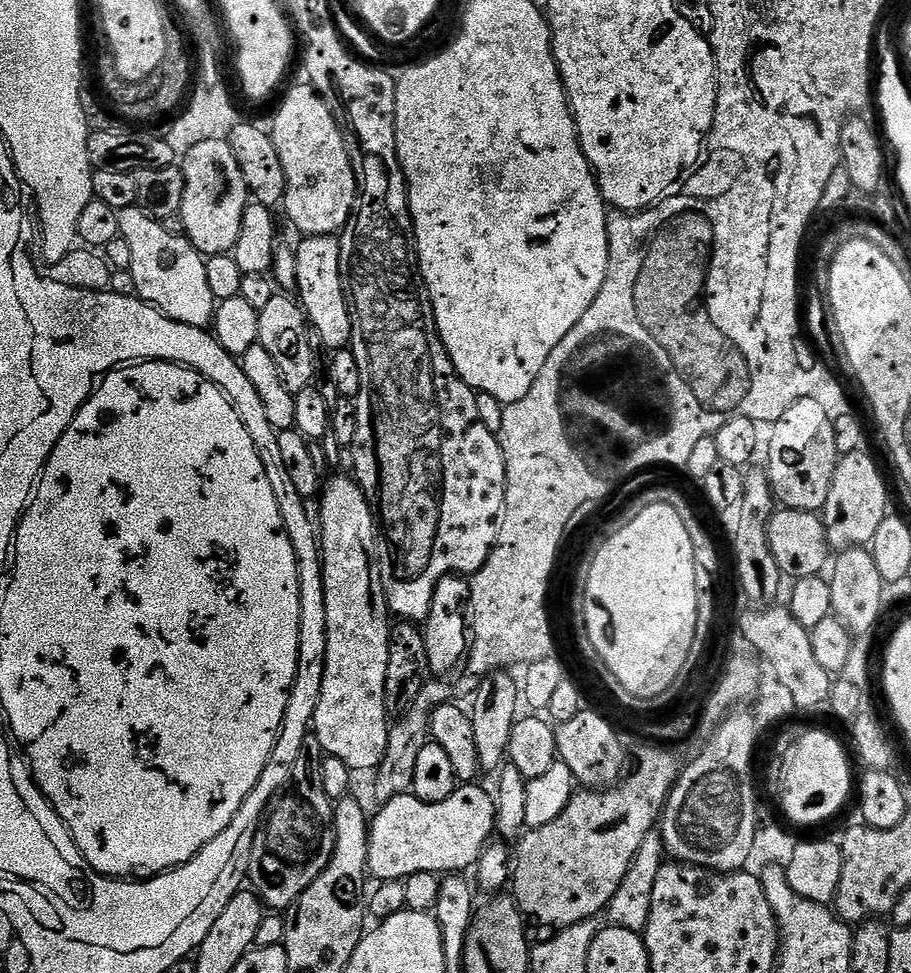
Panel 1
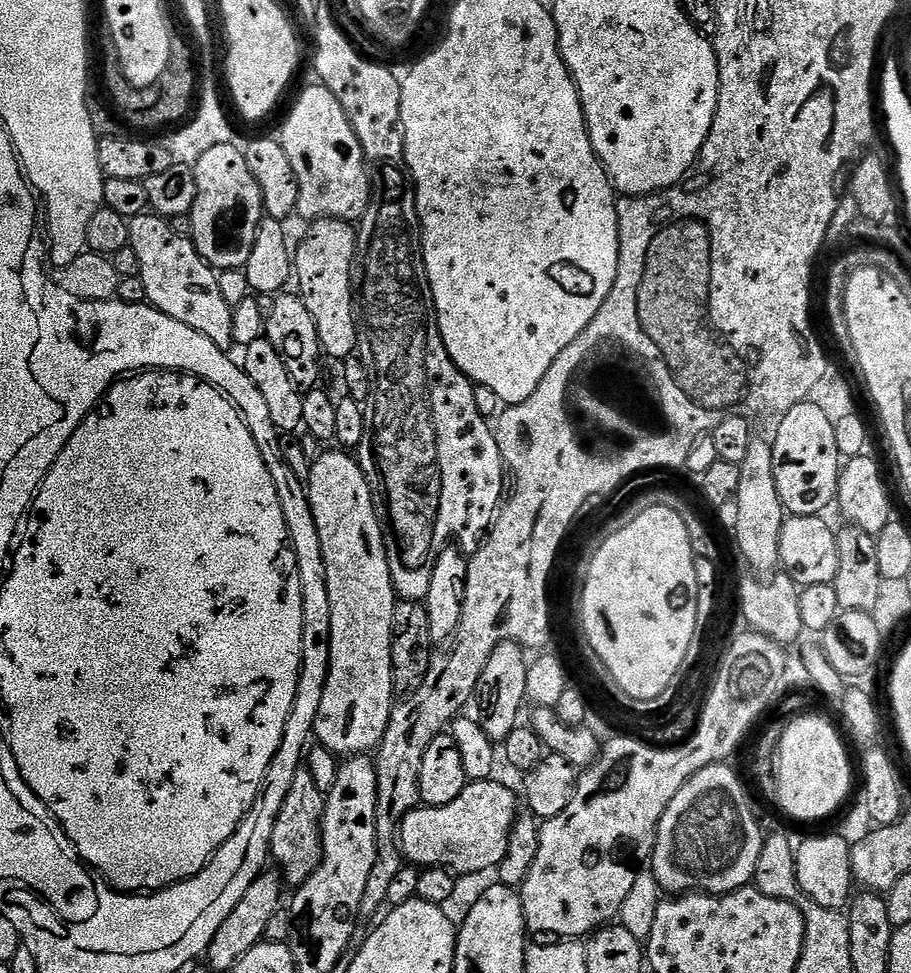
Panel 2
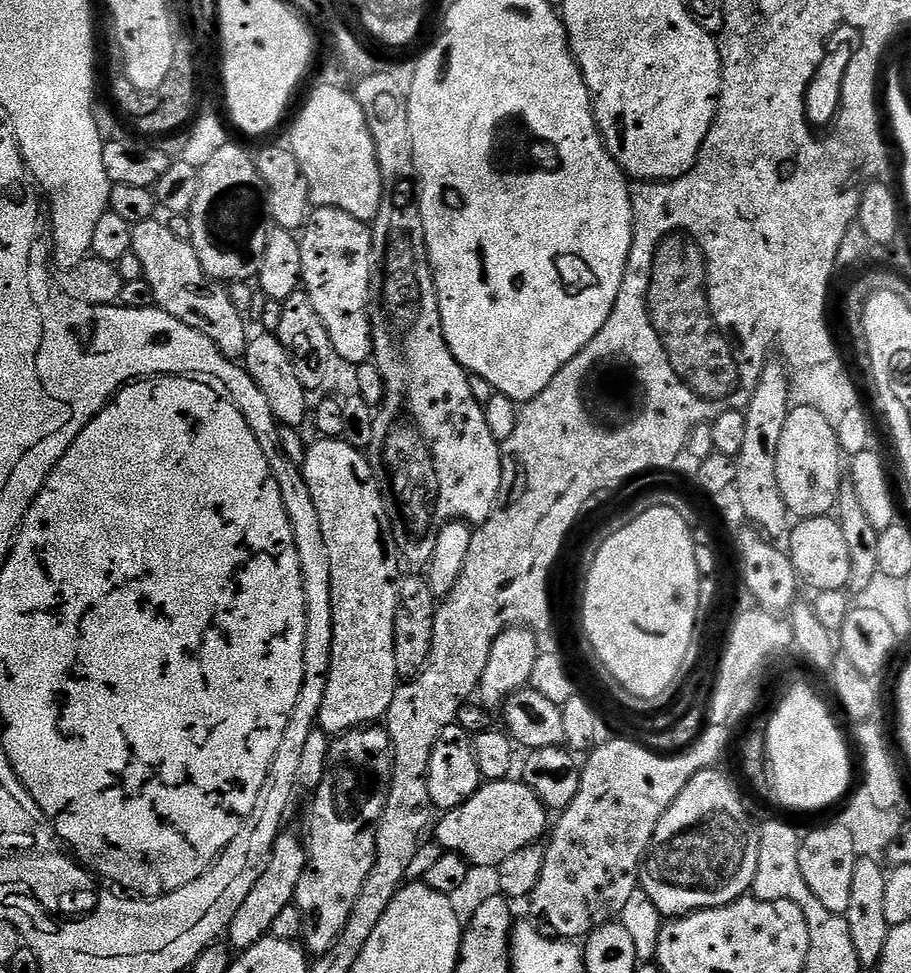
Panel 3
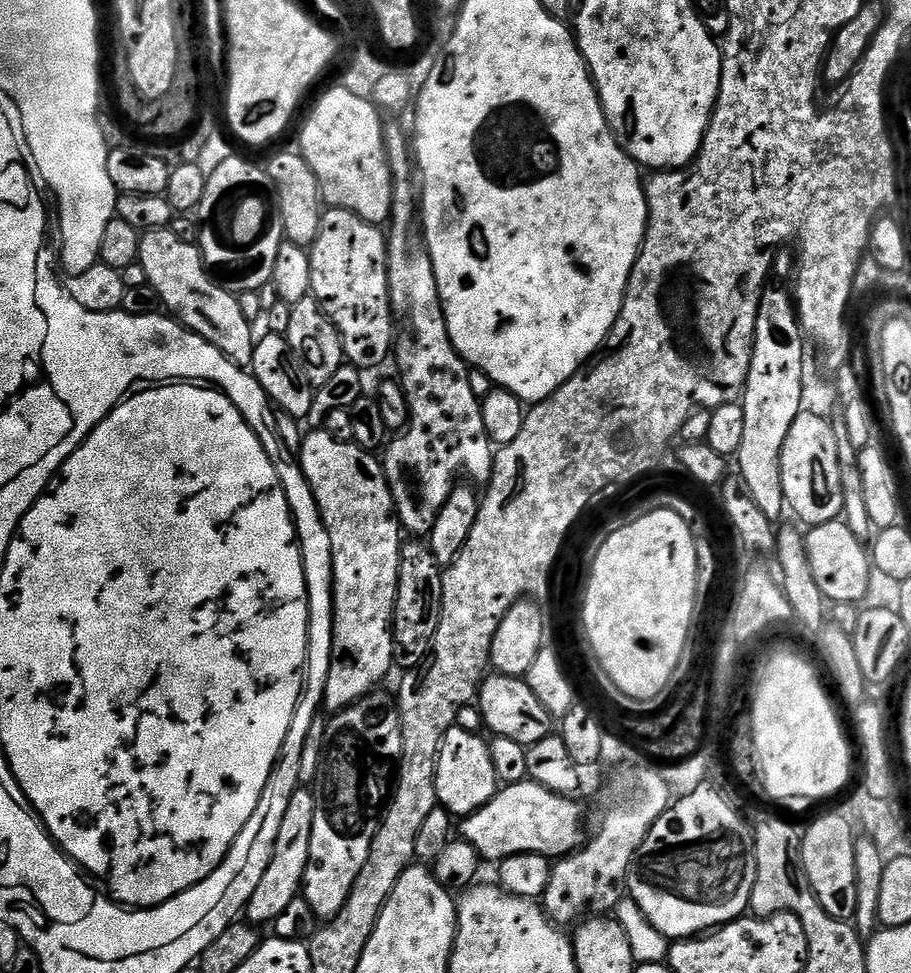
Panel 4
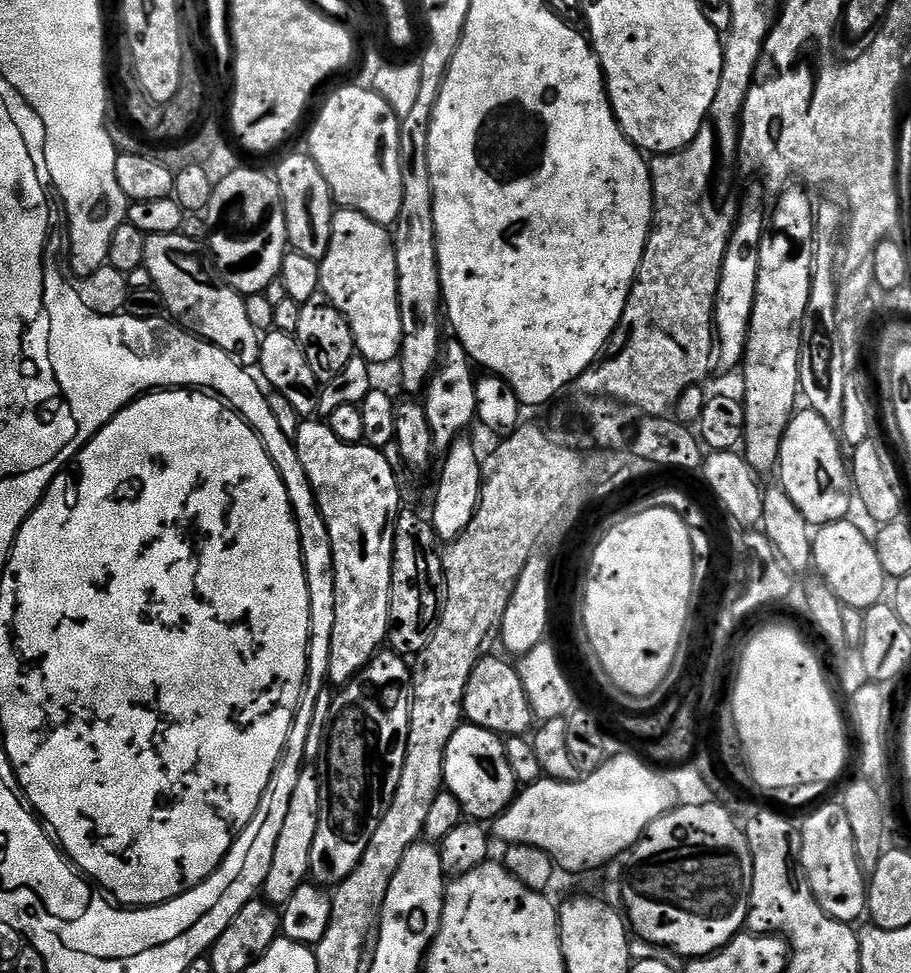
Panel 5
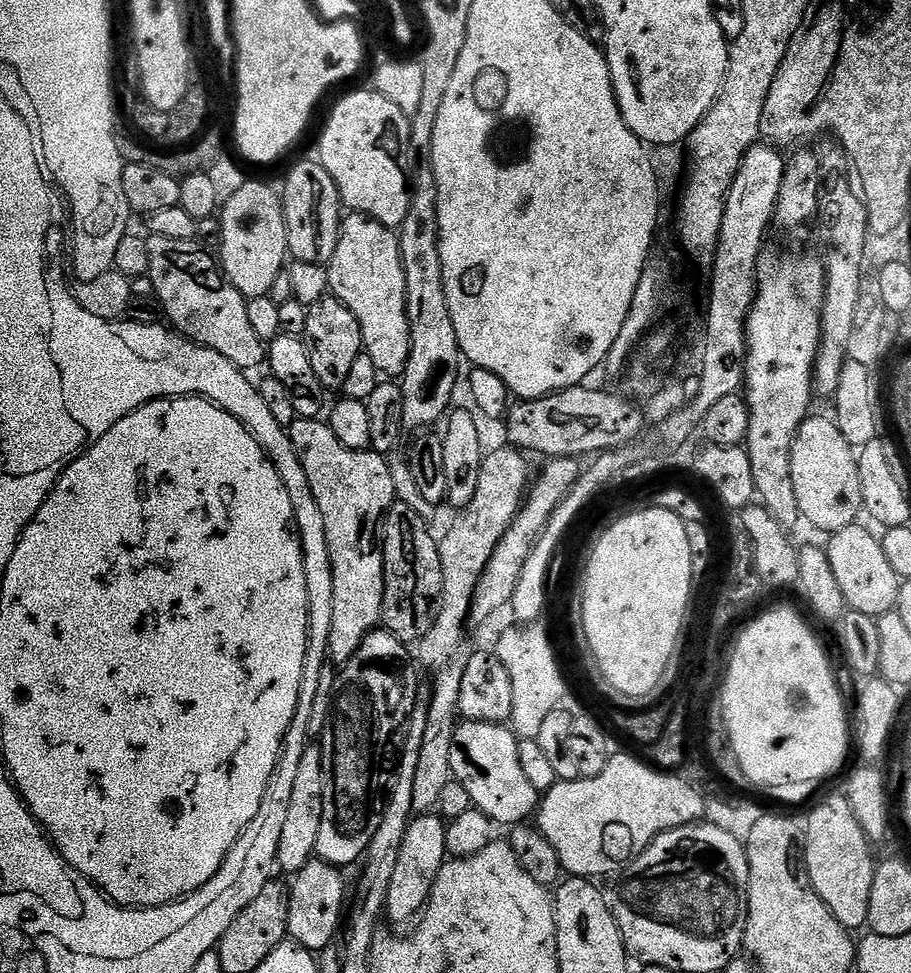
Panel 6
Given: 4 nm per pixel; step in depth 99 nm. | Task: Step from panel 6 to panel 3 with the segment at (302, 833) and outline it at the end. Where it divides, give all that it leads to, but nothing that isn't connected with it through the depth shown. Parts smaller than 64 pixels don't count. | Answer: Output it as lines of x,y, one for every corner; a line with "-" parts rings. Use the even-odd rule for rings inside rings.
289,830
281,831
274,842
274,850
270,854
270,862
266,870
262,870
262,878
254,882
254,890
246,894
246,902
234,910
232,921
226,924
226,940
233,949
243,950
254,946
259,940
271,933
275,920
282,910
291,905
296,898
298,882
308,865
308,850
303,839

